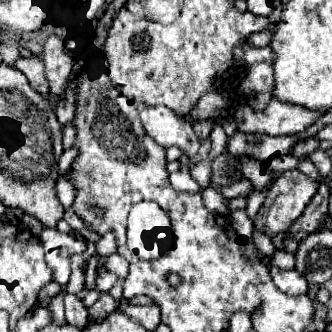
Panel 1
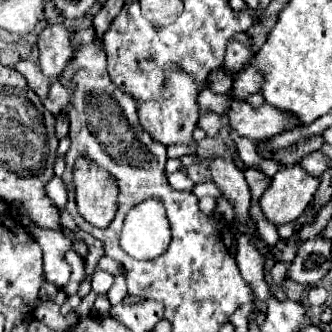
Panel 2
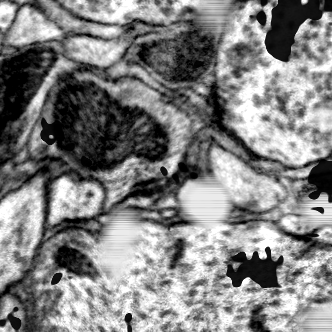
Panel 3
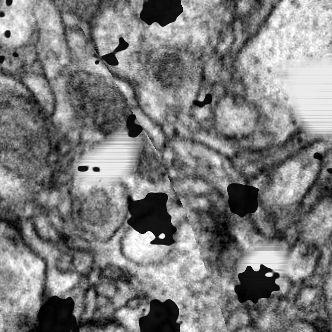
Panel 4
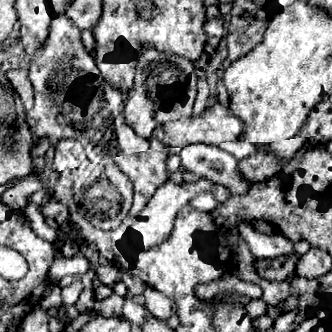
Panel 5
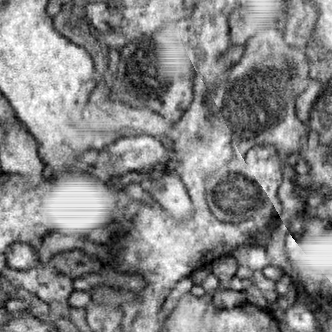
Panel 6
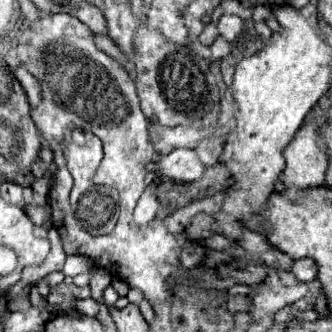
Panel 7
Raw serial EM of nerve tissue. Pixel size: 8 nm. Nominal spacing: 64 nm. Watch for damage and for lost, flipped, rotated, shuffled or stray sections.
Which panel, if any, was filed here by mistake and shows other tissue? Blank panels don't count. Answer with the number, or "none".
3

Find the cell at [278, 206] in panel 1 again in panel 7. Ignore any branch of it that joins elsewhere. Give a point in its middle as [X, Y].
[307, 160]

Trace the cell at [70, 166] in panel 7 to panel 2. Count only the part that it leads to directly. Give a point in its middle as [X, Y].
[97, 195]

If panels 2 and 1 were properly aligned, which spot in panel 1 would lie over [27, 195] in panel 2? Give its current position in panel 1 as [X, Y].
[27, 195]

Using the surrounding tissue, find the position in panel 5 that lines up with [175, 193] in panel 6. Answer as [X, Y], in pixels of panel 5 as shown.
[160, 201]

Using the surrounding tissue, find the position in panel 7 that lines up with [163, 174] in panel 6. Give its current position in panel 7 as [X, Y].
[161, 185]

